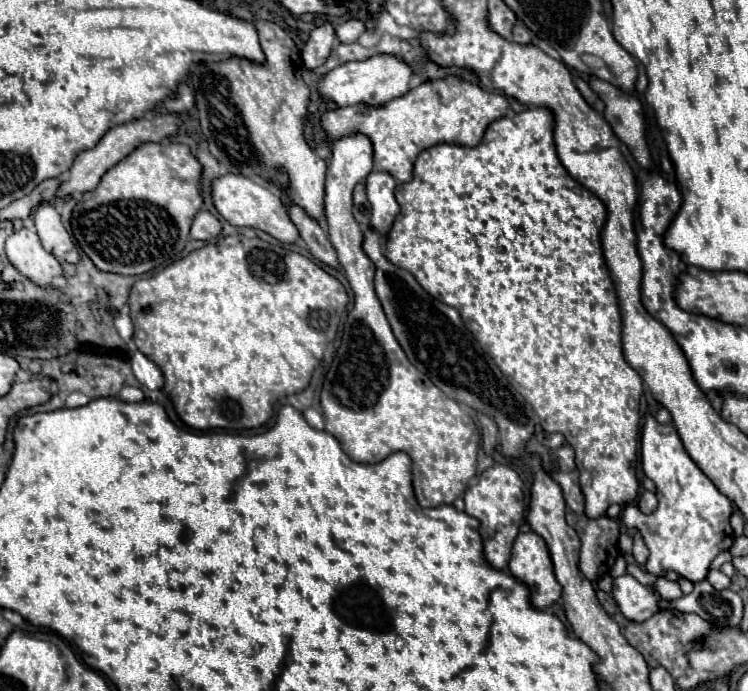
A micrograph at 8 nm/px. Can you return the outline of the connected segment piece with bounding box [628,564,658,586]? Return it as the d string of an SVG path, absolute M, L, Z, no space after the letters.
M630 564L630 566L628 566L628 572L630 572L638 582L642 582L644 586L650 586L650 584L654 584L654 582L658 580L658 576L654 576L654 574L650 574L650 572L644 572L644 570L638 568L636 564Z

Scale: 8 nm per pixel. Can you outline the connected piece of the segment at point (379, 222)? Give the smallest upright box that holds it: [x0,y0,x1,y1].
[366,170,400,236]

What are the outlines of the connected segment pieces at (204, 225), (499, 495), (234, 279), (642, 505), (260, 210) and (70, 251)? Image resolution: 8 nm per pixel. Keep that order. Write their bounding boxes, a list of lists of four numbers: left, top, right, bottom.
[[190,210,222,240],[464,464,524,570],[128,236,348,430],[638,490,658,514],[212,174,300,244],[34,206,80,264]]

